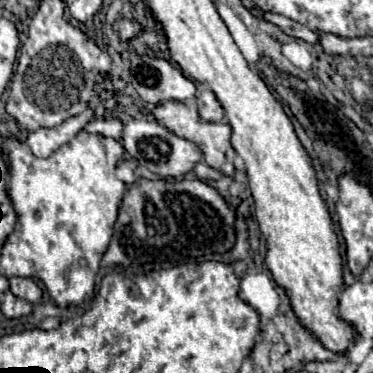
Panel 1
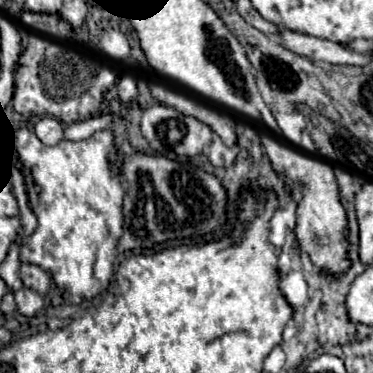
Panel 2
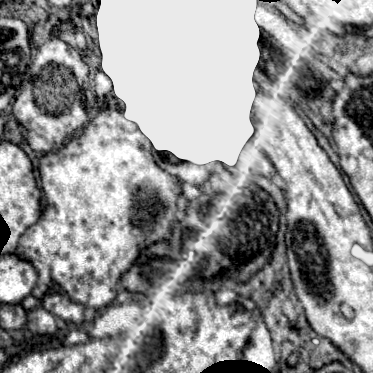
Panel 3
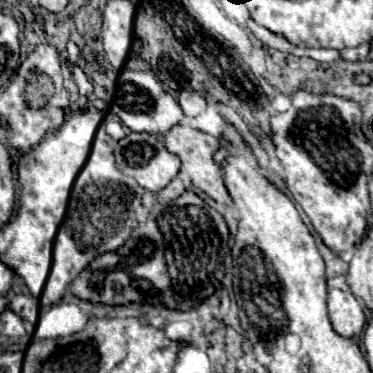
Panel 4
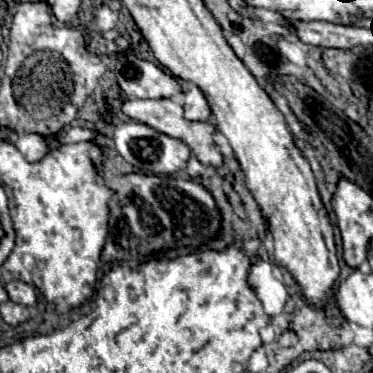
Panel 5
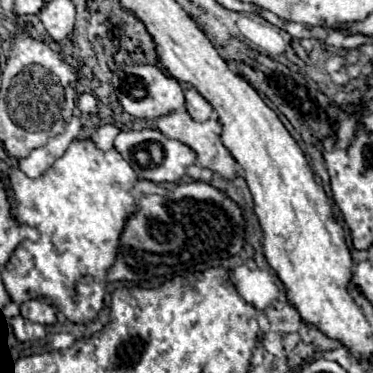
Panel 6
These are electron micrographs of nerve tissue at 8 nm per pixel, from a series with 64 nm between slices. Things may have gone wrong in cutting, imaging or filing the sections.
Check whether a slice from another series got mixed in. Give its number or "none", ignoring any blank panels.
none

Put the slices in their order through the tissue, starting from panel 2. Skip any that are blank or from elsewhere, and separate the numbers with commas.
2, 5, 1, 6, 3, 4

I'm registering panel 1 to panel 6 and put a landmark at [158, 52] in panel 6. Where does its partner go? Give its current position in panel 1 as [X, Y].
[180, 48]

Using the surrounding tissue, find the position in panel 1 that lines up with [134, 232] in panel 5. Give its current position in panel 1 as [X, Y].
[137, 231]

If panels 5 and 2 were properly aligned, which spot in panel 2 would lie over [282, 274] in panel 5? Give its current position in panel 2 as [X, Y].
[299, 270]

